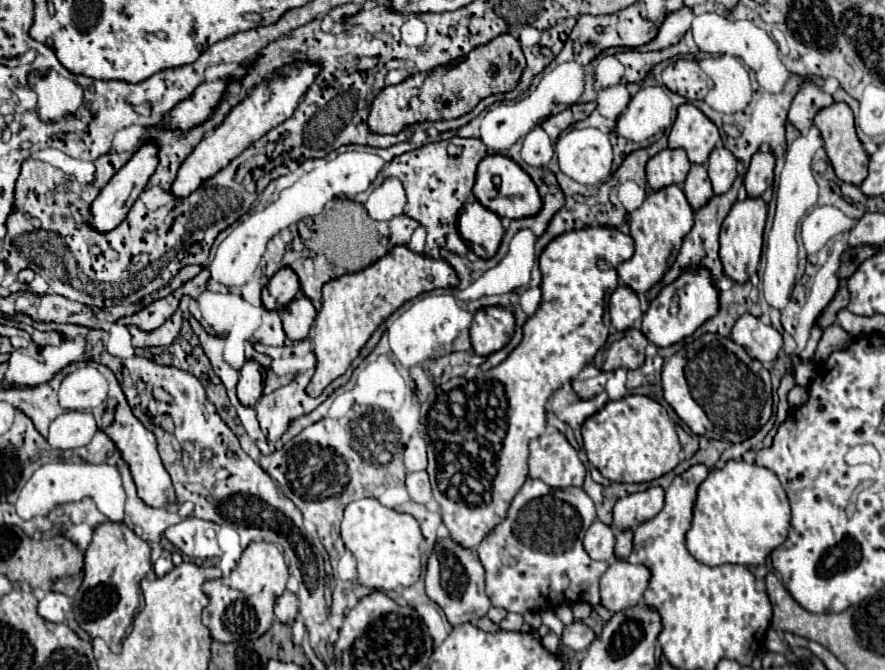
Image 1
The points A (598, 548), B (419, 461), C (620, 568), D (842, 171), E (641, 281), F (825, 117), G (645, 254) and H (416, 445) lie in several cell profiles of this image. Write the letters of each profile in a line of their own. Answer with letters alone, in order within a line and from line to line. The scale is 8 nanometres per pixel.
A
B H
C
D F
E G

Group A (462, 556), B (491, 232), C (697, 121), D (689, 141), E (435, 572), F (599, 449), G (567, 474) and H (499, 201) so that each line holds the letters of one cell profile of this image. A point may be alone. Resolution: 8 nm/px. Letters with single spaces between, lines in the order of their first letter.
A E
B
C D
F
G
H

